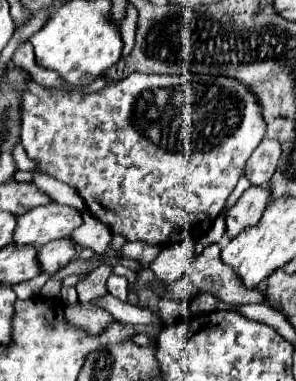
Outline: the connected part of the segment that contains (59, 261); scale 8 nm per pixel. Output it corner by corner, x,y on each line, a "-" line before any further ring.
70,236
52,240
52,242
48,242
46,246
42,246
38,250
38,260
40,260
42,272
54,272
56,274
74,256
76,256
76,244
74,244
74,240

